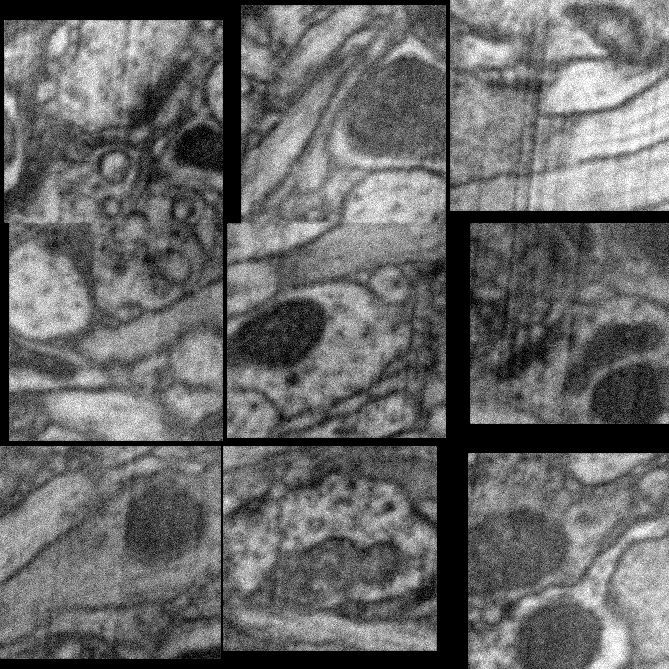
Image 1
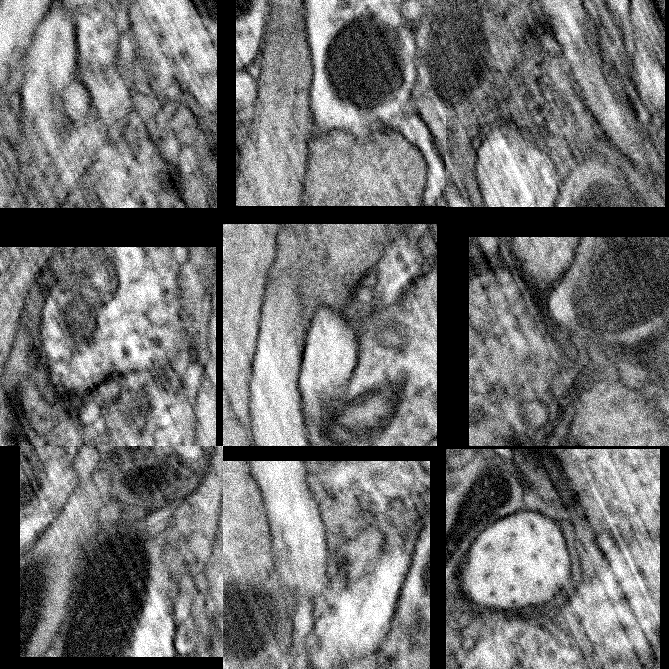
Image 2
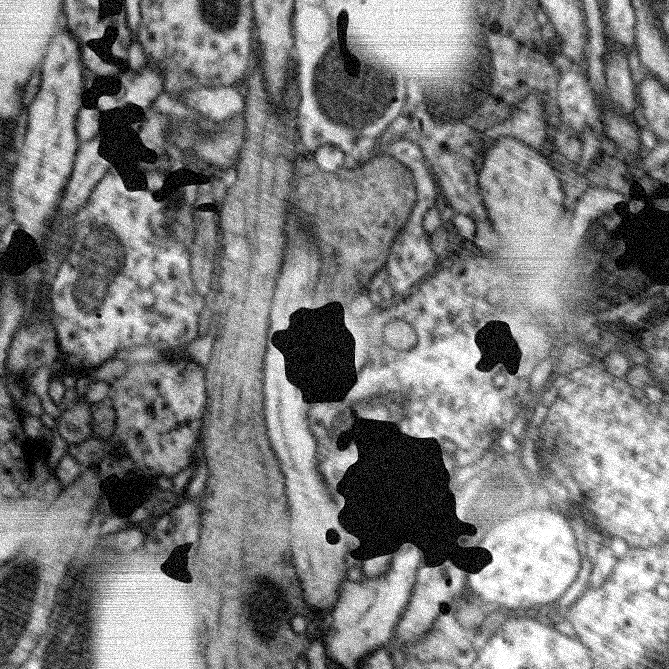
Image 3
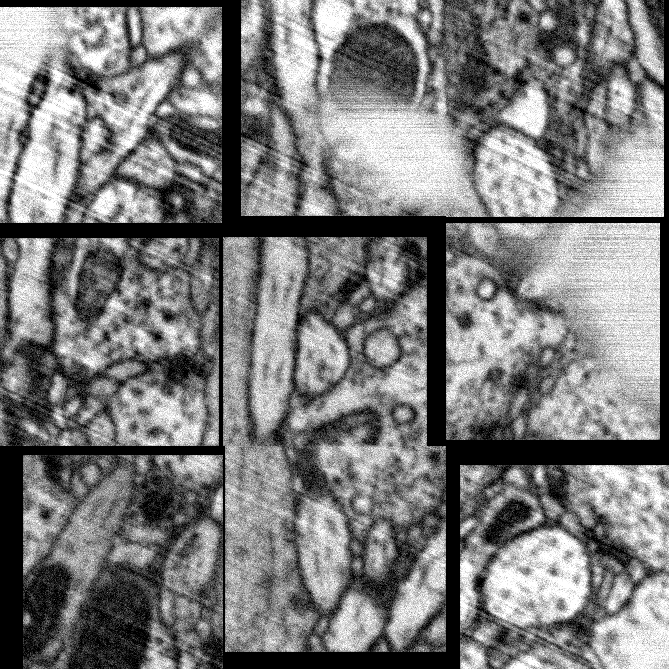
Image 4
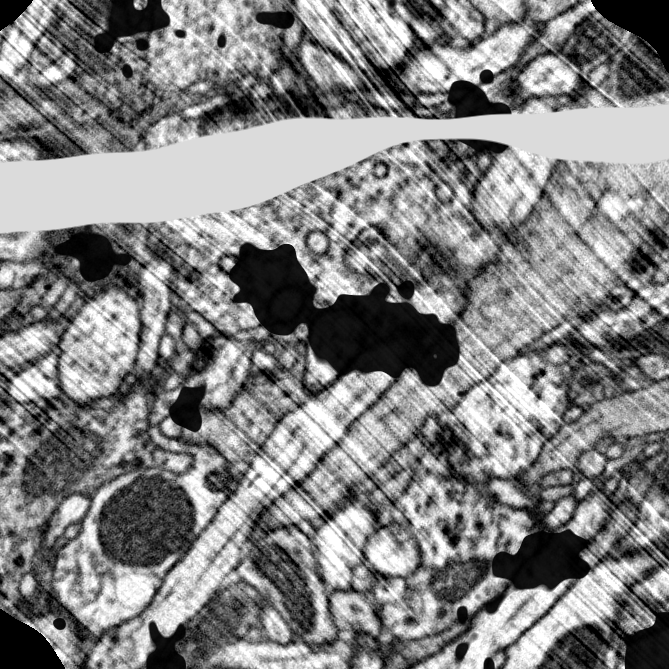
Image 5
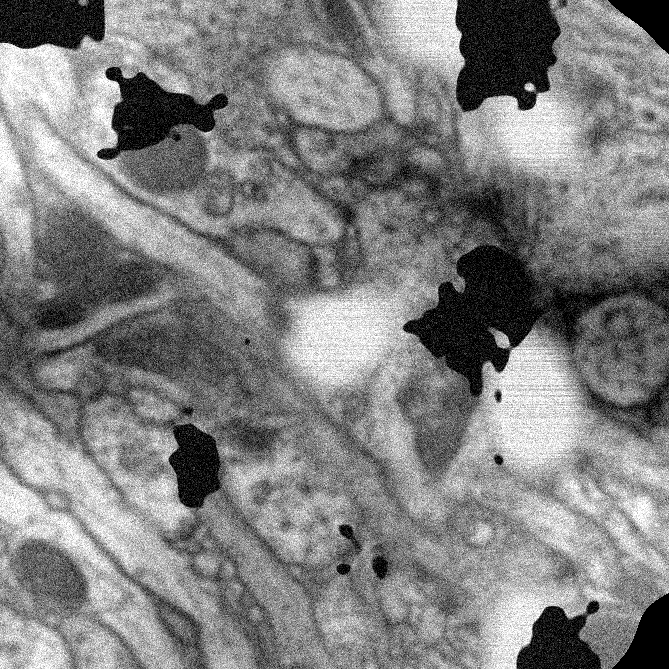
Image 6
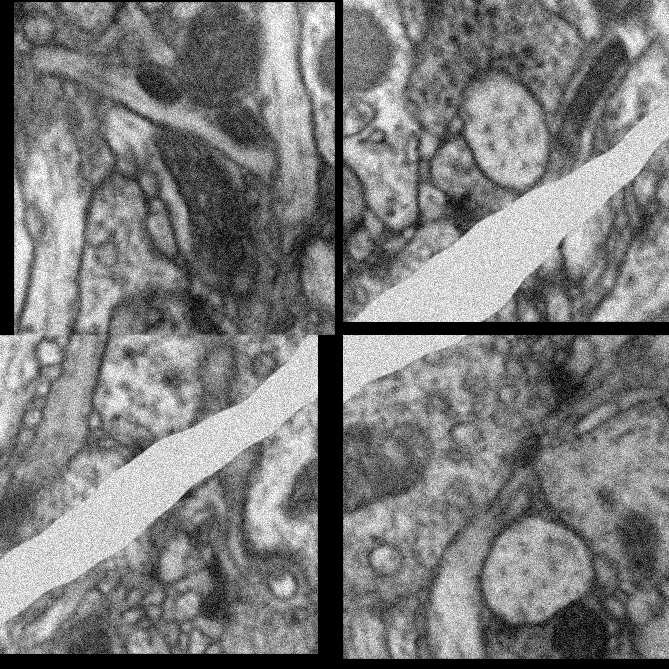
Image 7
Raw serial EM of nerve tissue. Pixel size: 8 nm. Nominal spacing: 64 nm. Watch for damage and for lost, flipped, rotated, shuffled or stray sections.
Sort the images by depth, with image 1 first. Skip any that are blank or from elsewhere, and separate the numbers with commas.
1, 2, 3, 4, 5, 6, 7

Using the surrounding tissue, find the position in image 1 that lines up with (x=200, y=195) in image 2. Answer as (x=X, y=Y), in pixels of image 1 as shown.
(x=255, y=480)

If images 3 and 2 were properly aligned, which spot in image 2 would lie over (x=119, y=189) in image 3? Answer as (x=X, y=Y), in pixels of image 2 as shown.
(x=113, y=173)

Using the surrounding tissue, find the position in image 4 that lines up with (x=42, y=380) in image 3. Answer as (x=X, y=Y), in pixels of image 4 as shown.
(x=38, y=395)

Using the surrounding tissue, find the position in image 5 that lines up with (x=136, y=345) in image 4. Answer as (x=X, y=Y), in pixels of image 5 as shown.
(x=475, y=501)

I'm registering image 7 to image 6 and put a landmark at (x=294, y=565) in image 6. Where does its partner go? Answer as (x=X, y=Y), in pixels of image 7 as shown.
(x=97, y=415)

